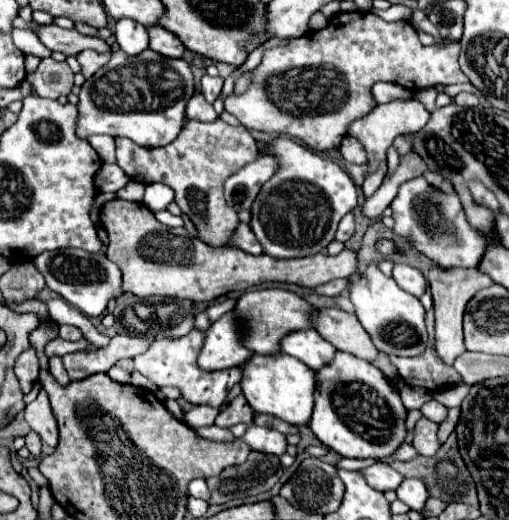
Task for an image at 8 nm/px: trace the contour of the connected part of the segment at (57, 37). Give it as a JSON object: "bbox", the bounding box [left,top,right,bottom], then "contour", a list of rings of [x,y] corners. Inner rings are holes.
{"bbox":[35,24,109,56],"contour":[[[55,24],[37,26],[35,34],[41,40],[41,44],[45,44],[49,50],[59,50],[65,56],[77,56],[79,52],[83,52],[87,48],[91,48],[95,52],[109,52],[109,46],[105,44],[105,40],[83,36],[77,30],[63,30]]]}

